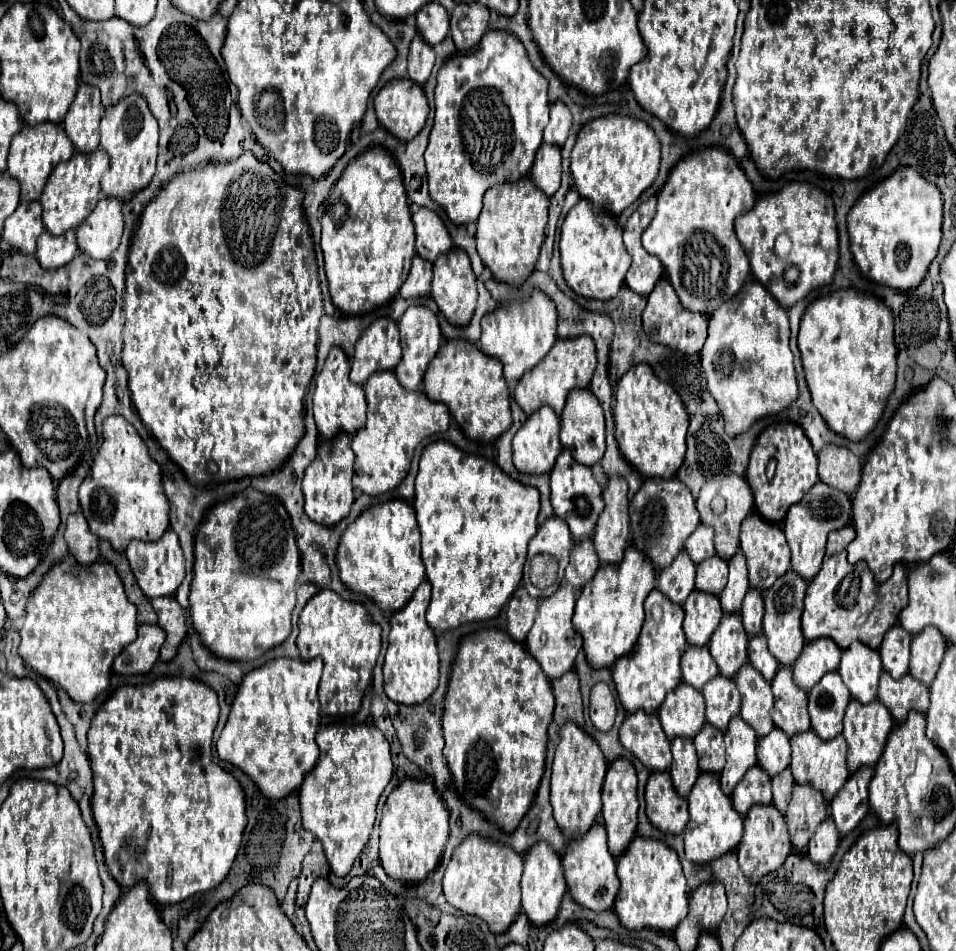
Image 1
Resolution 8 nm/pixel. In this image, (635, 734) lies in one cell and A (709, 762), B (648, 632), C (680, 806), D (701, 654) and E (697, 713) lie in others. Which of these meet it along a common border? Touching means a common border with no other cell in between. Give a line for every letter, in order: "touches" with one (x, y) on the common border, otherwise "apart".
A: apart
B: touches (642, 711)
C: touches (659, 771)
D: apart
E: touches (662, 727)

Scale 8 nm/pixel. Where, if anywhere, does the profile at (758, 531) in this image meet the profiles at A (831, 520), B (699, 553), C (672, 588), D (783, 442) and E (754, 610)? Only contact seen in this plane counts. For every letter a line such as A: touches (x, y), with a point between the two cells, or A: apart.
A: touches (787, 544)
B: apart
C: apart
D: touches (765, 519)
E: touches (756, 589)

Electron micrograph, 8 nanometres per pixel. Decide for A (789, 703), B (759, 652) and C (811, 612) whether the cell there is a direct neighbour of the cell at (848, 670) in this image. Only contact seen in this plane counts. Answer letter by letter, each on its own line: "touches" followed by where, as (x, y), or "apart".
A: apart
B: apart
C: touches (862, 643)

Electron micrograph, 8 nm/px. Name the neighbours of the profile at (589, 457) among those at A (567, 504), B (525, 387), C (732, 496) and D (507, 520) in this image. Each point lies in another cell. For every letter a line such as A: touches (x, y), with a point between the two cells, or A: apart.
A: touches (576, 459)
B: touches (568, 394)
C: apart
D: apart

